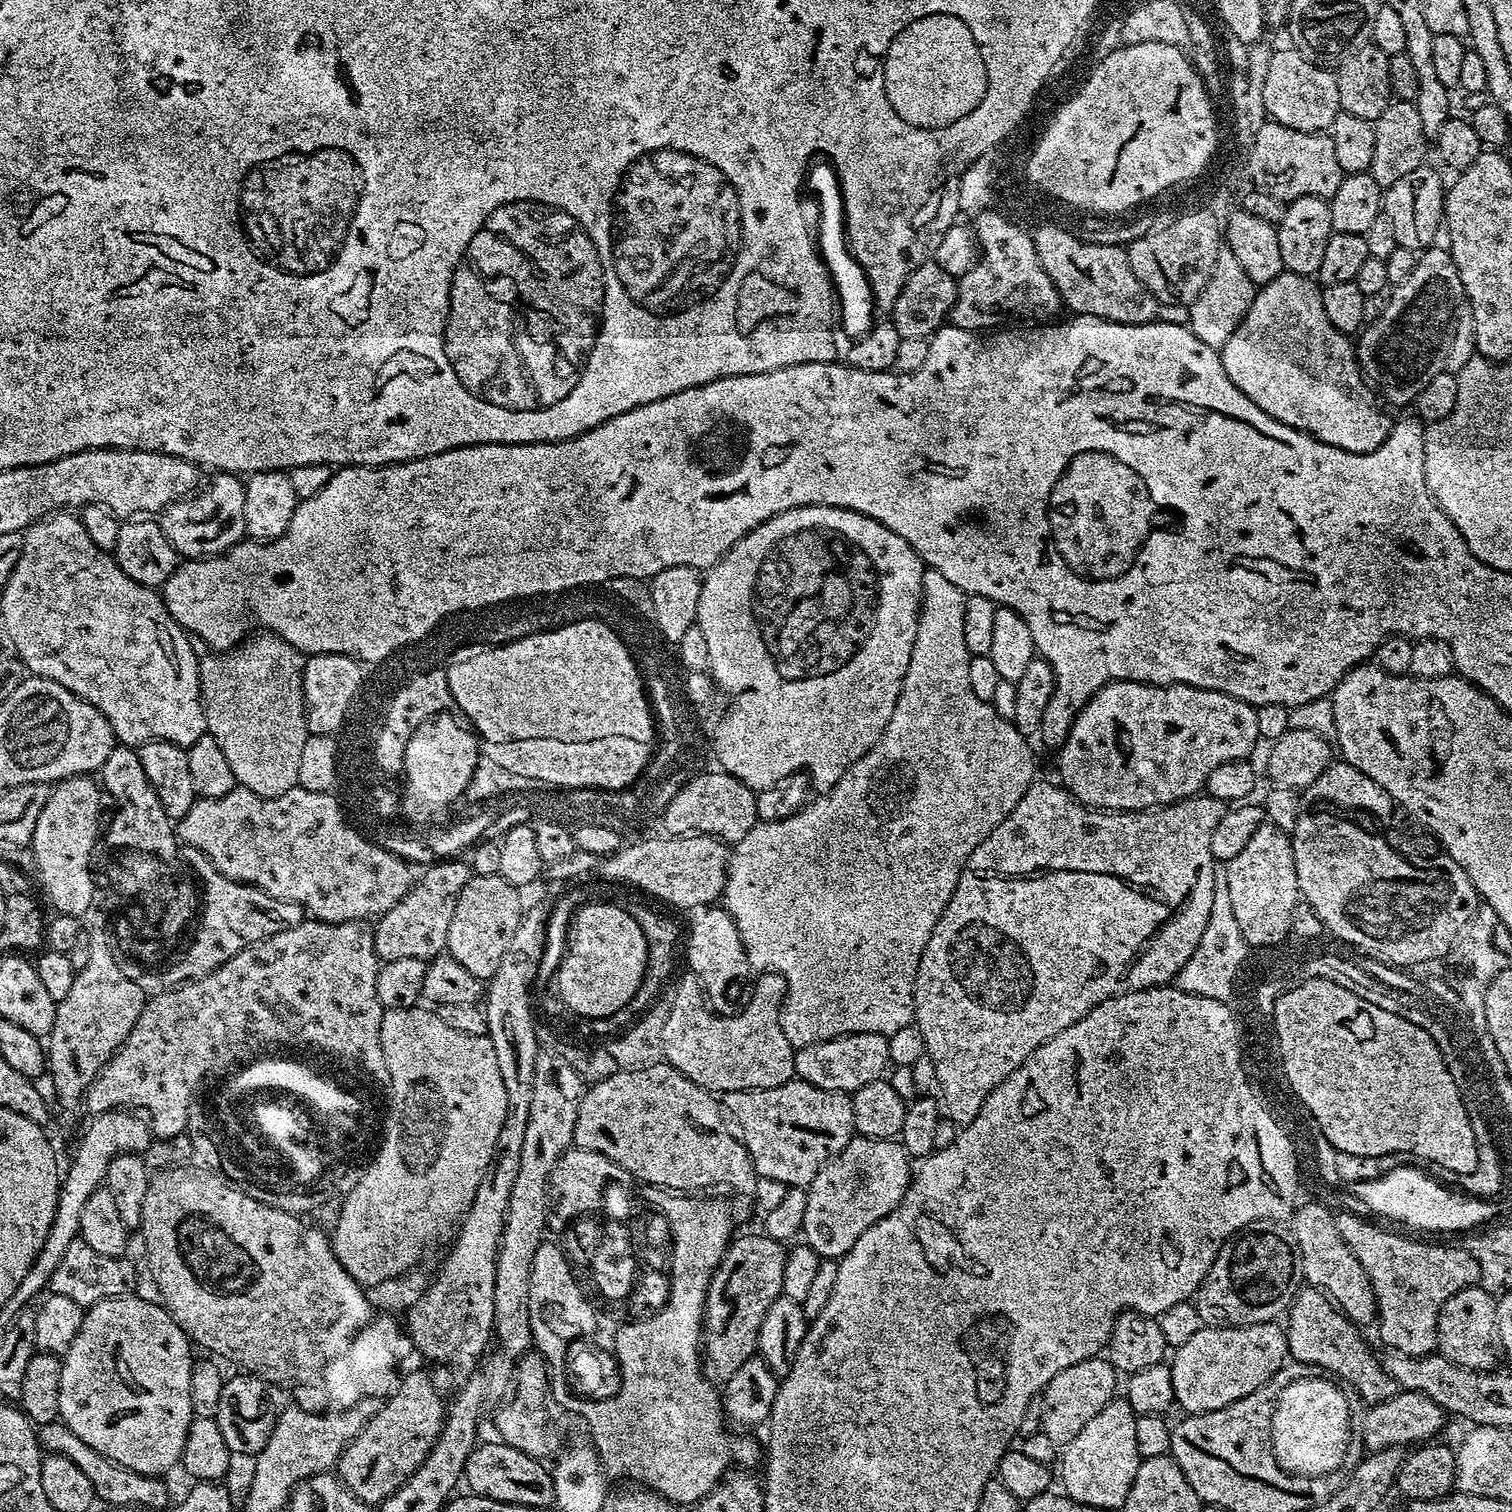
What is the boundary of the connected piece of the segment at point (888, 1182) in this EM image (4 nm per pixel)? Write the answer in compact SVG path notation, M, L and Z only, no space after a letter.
M853 1135L852 1141L824 1164L807 1185L803 1239L821 1258L844 1256L870 1226L886 1218L904 1200L910 1183L910 1157L899 1139L875 1140Z

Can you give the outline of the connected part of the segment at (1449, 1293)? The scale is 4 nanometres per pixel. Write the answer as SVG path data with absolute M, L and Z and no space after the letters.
M1339 1213L1336 1216L1338 1234L1342 1234L1342 1242L1350 1246L1350 1254L1362 1262L1362 1270L1366 1270L1366 1278L1370 1278L1370 1286L1376 1295L1376 1311L1380 1324L1380 1340L1393 1353L1406 1357L1425 1357L1435 1353L1438 1348L1440 1317L1448 1301L1465 1288L1479 1285L1481 1261L1475 1260L1464 1248L1443 1248L1440 1244L1423 1244L1420 1240L1411 1240L1408 1236L1399 1236L1396 1232L1387 1232L1360 1216L1350 1213Z

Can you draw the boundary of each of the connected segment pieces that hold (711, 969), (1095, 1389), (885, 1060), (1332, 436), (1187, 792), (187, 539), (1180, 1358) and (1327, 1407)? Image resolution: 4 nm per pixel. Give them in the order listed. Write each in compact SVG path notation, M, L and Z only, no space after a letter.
M708 906L699 913L700 916L692 924L692 929L686 932L686 944L688 940L688 968L687 971L695 976L699 982L703 995L720 996L735 980L740 980L744 975L749 975L746 950L742 946L742 938L738 934L738 926L734 926L734 918L723 906Z
M1106 1358L1083 1360L1054 1374L1038 1400L1042 1406L1042 1433L1055 1446L1072 1444L1086 1425L1117 1395L1116 1379L1118 1373Z
M850 1032L796 1052L796 1076L822 1090L853 1093L889 1071L888 1036L882 1032Z
M1284 274L1253 295L1247 315L1219 349L1219 354L1230 382L1234 382L1234 386L1238 386L1238 390L1242 390L1242 394L1267 416L1344 452L1374 452L1388 440L1390 425L1376 405L1377 397L1367 388L1357 349L1352 349L1348 340L1351 339L1336 329L1327 317L1325 297L1317 281L1306 276Z
M1148 682L1109 683L1093 695L1076 717L1076 721L1080 723L1080 744L1072 744L1076 752L1068 752L1068 760L1058 760L1058 770L1064 775L1063 787L1067 788L1081 804L1096 810L1156 810L1161 806L1179 804L1181 800L1196 796L1207 785L1210 774L1223 764L1235 764L1249 759L1248 755L1251 754L1256 742L1258 743L1259 737L1256 714L1257 709L1245 700L1228 696L1224 691L1209 692L1206 688L1193 688L1188 682L1172 682L1167 686L1153 686Z
M216 472L213 477L204 489L201 487L195 494L169 504L159 517L162 534L166 534L170 546L174 546L177 557L184 560L206 560L211 556L223 556L245 535L245 481L231 472Z
M1279 1323L1255 1324L1249 1328L1208 1328L1201 1330L1186 1346L1175 1349L1170 1360L1172 1381L1176 1391L1175 1403L1185 1408L1188 1414L1220 1414L1231 1409L1231 1404L1256 1392L1276 1371L1288 1356L1288 1338Z
M1296 1380L1275 1393L1274 1399L1280 1403L1280 1410L1274 1416L1274 1438L1280 1470L1262 1478L1248 1476L1248 1480L1256 1480L1269 1488L1269 1493L1287 1498L1291 1505L1304 1502L1315 1509L1327 1504L1330 1492L1324 1487L1328 1479L1338 1475L1348 1464L1354 1414L1347 1406L1345 1389L1339 1383L1328 1380Z

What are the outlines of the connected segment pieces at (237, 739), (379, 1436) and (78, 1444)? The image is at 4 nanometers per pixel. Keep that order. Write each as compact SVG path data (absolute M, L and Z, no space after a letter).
M275 634L260 635L264 636L257 640L249 639L239 649L240 656L231 657L229 680L203 681L202 696L206 701L207 731L218 742L218 746L222 746L222 754L226 754L230 770L234 770L237 785L243 786L253 796L271 798L297 787L298 762L302 762L302 748L310 735L304 715L305 657Z
M412 1372L405 1380L403 1377L388 1401L389 1404L369 1422L368 1428L359 1429L338 1461L339 1479L357 1499L373 1506L381 1505L388 1496L394 1495L408 1477L422 1466L444 1428L446 1415L446 1400L440 1397L435 1382L424 1372Z
M63 1422L55 1424L42 1424L38 1428L38 1439L40 1447L49 1456L61 1456L70 1458L86 1478L90 1478L90 1486L94 1486L97 1501L102 1505L113 1504L116 1508L164 1508L168 1504L168 1488L163 1484L163 1479L154 1476L144 1476L141 1472L135 1472L129 1468L124 1468L120 1464L115 1464L110 1458L98 1454L70 1426Z

